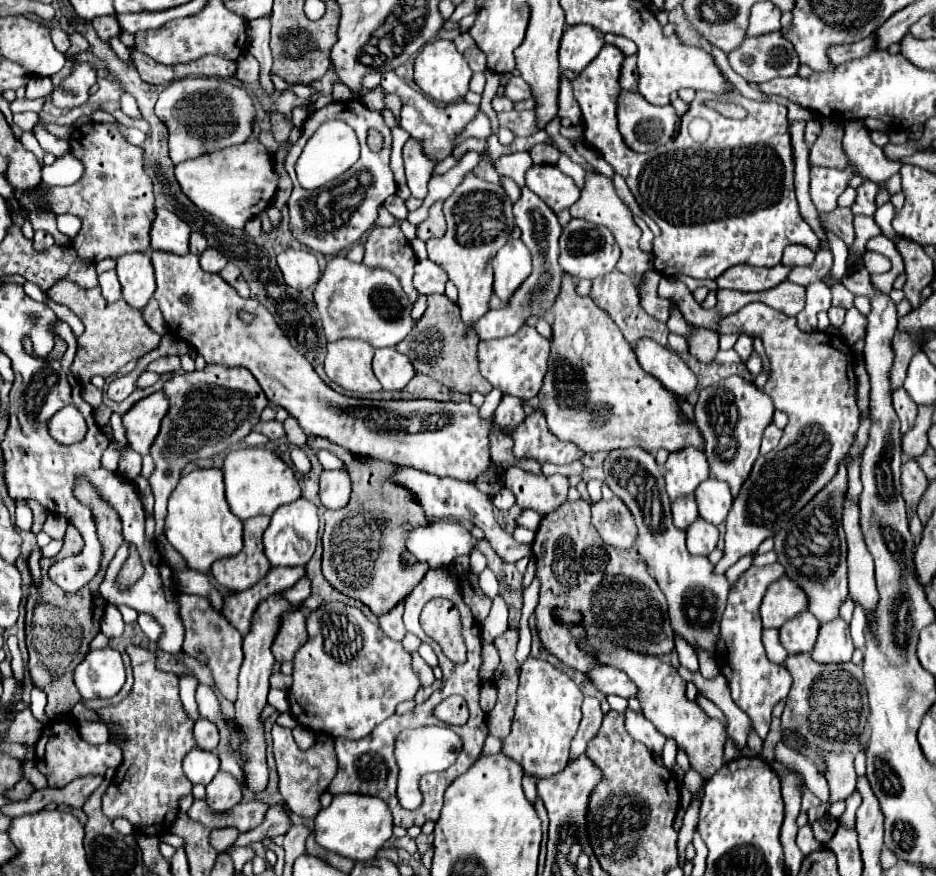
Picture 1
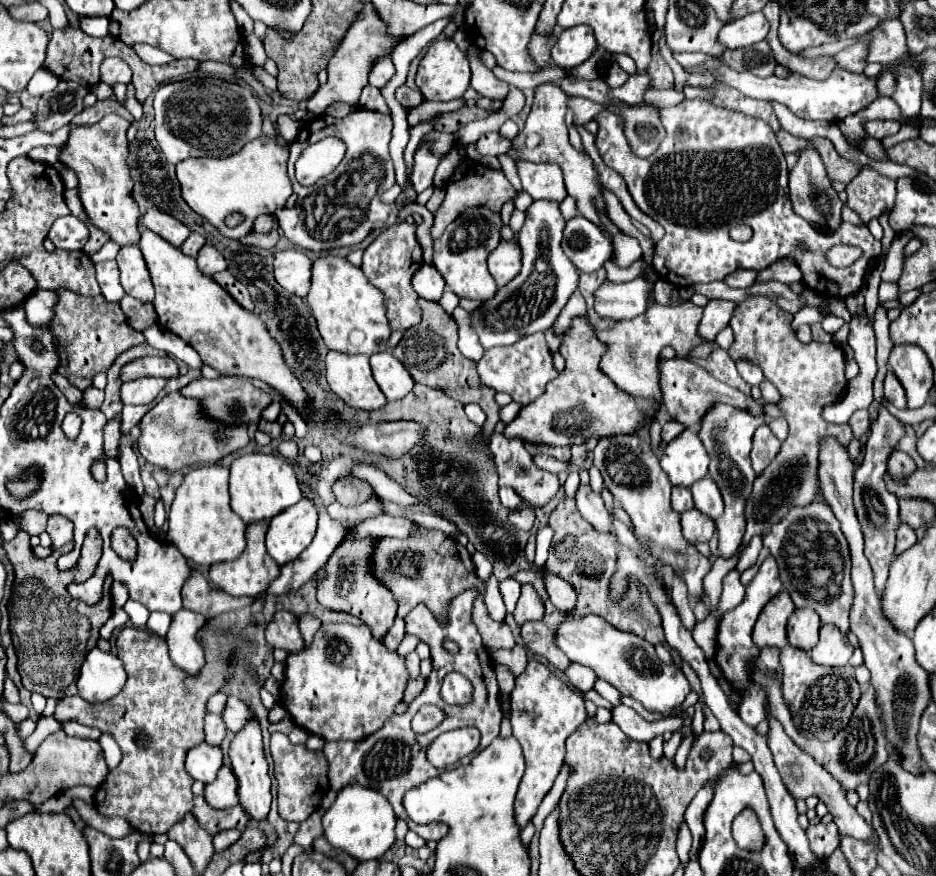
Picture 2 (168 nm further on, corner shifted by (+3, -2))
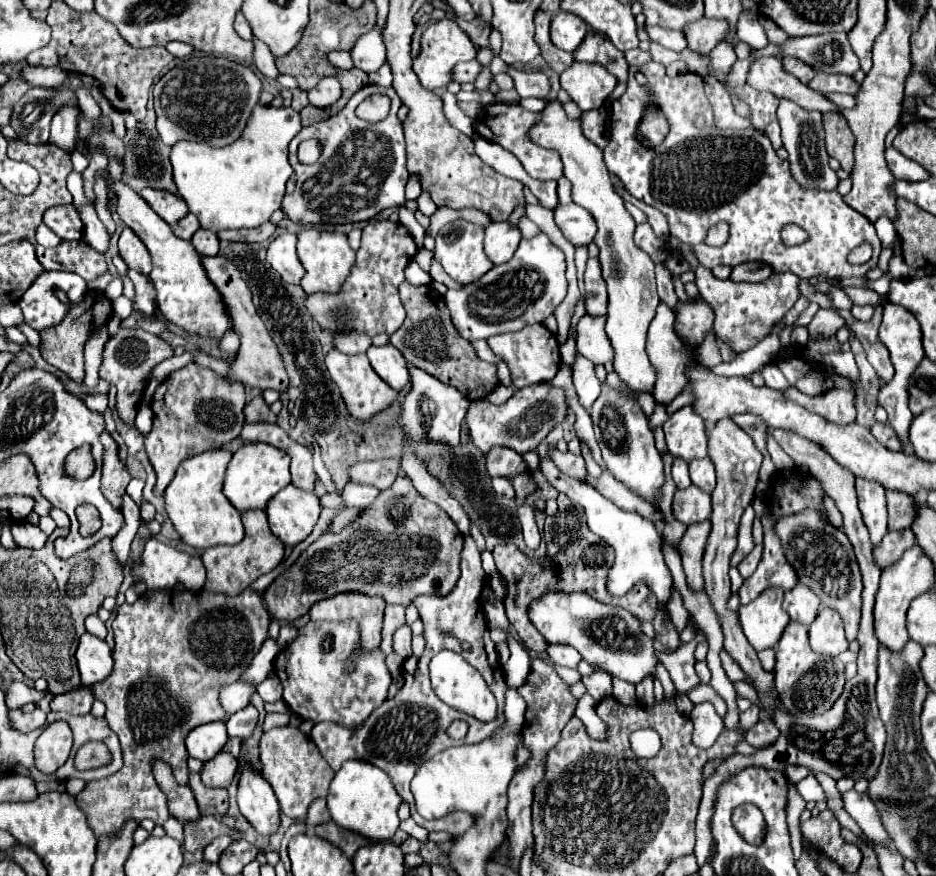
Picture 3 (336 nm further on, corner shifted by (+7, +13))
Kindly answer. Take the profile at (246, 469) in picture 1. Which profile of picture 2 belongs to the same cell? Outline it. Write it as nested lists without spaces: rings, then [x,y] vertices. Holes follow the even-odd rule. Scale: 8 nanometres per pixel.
[[[245,454],[233,460],[231,464],[231,478],[229,478],[229,494],[231,494],[231,508],[249,522],[271,520],[285,508],[297,504],[303,496],[297,484],[297,476],[293,466],[283,456],[273,454]]]

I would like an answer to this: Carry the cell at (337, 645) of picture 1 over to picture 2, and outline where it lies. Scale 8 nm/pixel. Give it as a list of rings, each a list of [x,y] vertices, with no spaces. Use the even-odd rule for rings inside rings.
[[[325,624],[327,640],[315,640],[307,650],[291,654],[285,662],[285,680],[281,684],[281,700],[297,726],[325,740],[363,740],[377,732],[387,718],[393,716],[393,708],[403,700],[409,674],[395,652],[389,652],[379,640],[375,640],[365,624]]]

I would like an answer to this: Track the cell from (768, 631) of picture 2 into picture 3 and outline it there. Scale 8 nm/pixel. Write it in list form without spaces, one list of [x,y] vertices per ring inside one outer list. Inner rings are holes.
[[[771,587],[765,589],[751,605],[739,609],[739,621],[747,641],[753,649],[763,651],[767,647],[775,647],[783,629],[789,623],[787,613],[781,607],[783,589]]]

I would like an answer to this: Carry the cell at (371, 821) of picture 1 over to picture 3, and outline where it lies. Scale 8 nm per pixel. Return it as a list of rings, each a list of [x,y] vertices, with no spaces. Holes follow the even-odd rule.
[[[347,761],[335,773],[335,779],[331,781],[331,789],[327,795],[327,809],[331,813],[331,819],[339,827],[359,833],[369,841],[389,841],[395,835],[399,827],[399,805],[401,797],[395,793],[395,787],[387,773],[365,761]]]

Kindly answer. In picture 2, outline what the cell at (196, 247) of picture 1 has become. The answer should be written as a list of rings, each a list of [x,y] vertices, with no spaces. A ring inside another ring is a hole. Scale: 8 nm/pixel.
[[[191,232],[189,238],[181,246],[181,252],[187,254],[187,256],[197,256],[197,252],[201,250],[203,244],[205,244],[205,238],[201,234],[197,234],[197,232]]]

